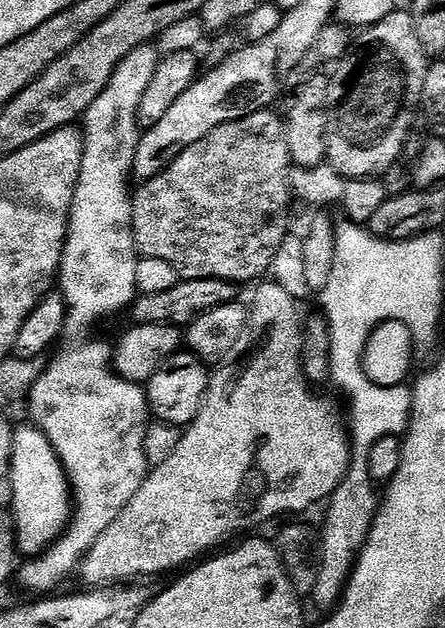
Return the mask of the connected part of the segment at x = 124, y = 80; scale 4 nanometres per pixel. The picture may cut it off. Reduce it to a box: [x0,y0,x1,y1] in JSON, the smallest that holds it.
[18,44,162,596]

